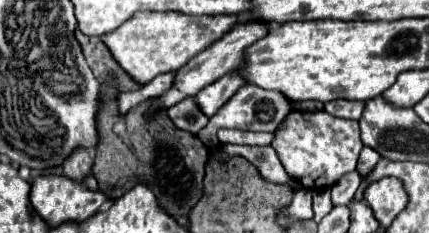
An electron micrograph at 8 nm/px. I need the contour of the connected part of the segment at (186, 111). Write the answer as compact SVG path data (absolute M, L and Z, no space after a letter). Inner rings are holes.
M184 98L182 102L170 106L168 116L178 128L192 134L198 134L208 122L208 116L198 108L198 102L194 98Z

